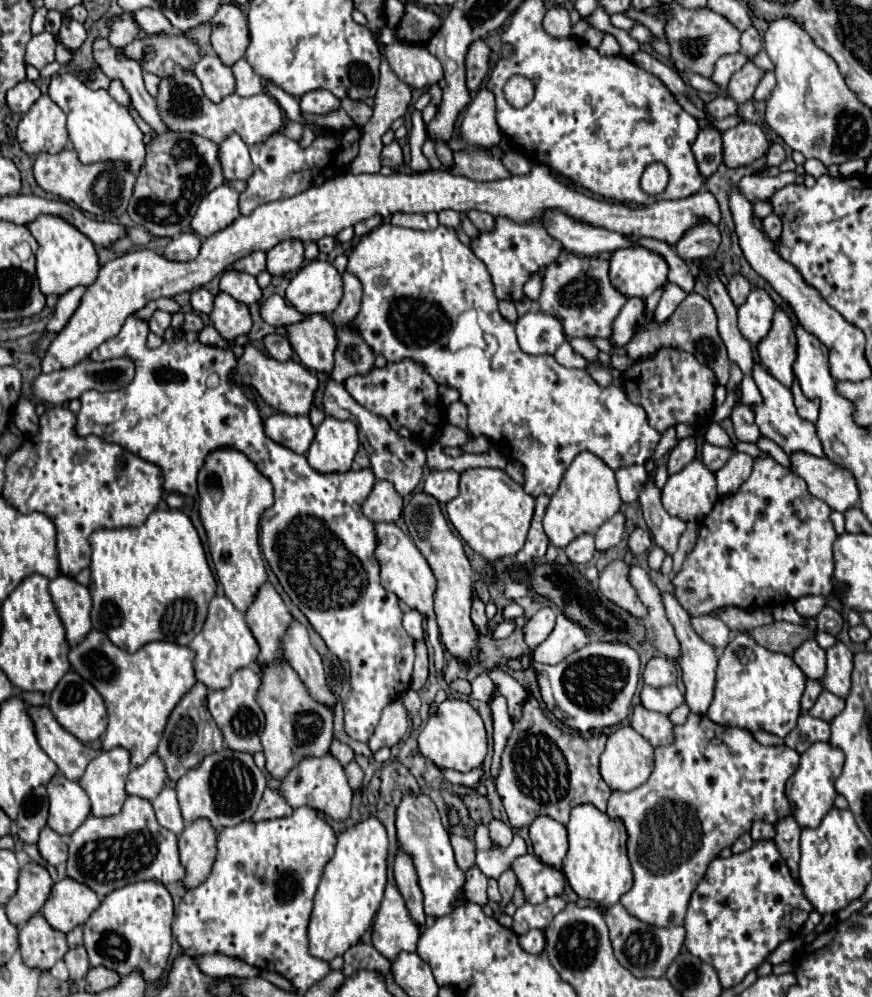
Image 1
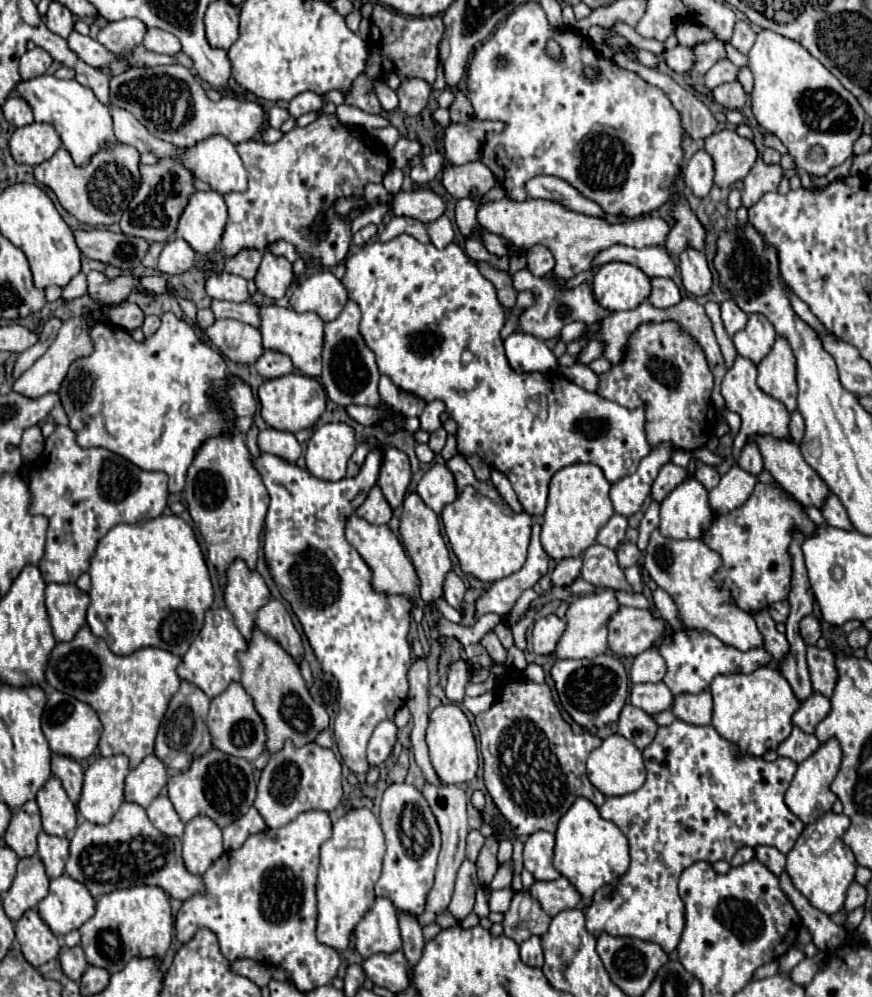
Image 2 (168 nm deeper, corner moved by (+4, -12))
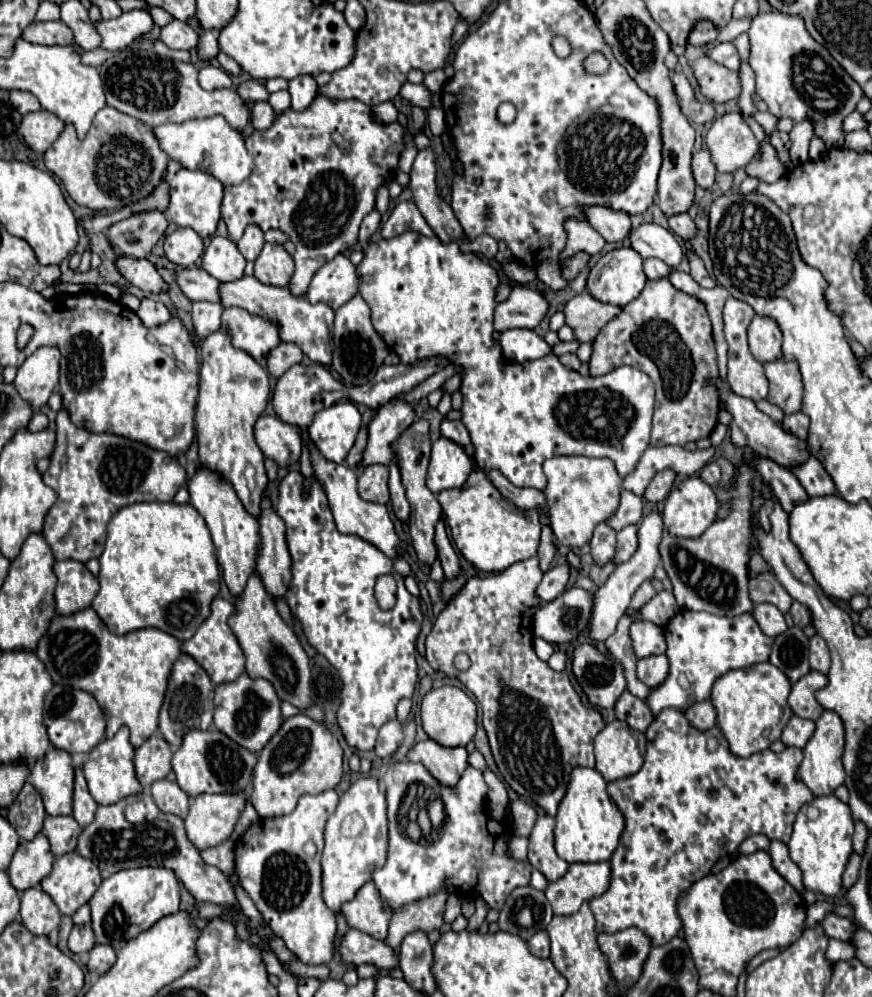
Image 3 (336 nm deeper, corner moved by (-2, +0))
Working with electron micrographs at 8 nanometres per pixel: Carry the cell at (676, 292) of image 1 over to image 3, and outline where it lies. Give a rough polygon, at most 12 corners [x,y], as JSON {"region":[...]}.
{"region":[[644,260],[648,280],[662,280],[672,274],[662,260]]}

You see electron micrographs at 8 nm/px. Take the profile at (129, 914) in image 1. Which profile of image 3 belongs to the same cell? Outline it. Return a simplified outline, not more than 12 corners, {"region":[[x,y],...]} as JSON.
{"region":[[166,868],[120,870],[90,900],[98,944],[114,950],[176,914]]}

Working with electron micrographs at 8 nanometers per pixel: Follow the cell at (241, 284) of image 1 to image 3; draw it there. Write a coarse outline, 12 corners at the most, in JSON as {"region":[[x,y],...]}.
{"region":[[212,236],[202,268],[220,282],[240,280],[246,260],[230,238]]}

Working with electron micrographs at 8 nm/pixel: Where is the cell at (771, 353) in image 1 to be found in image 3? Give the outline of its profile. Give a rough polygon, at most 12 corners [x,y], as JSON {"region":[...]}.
{"region":[[794,360],[766,362],[768,400],[792,414],[802,404]]}

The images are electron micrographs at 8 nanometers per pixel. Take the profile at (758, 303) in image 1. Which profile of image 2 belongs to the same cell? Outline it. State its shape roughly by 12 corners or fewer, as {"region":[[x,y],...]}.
{"region":[[750,316],[734,336],[740,356],[758,364],[776,340],[766,316]]}

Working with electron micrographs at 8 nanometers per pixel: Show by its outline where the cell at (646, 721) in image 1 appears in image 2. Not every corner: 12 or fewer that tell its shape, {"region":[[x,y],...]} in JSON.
{"region":[[626,704],[618,734],[638,750],[656,736],[658,724],[640,708]]}

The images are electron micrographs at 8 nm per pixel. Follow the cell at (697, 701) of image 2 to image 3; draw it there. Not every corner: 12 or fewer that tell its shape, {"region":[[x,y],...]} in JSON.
{"region":[[710,700],[686,708],[686,718],[708,730],[716,724],[716,710]]}

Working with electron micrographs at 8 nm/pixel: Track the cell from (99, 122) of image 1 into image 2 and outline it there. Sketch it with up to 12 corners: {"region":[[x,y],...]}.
{"region":[[52,74],[14,90],[56,128],[74,164],[116,142],[110,110]]}

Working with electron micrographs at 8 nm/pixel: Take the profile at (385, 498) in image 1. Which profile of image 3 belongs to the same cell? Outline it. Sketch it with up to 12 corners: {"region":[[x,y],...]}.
{"region":[[368,466],[358,476],[358,494],[388,504],[388,468]]}

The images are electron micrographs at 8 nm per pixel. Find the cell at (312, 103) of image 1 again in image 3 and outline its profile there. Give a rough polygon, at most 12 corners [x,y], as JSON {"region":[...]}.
{"region":[[312,76],[290,80],[292,110],[304,110],[318,96]]}

